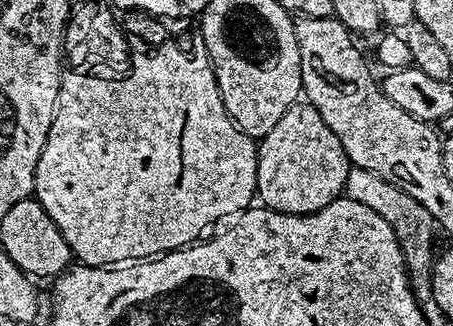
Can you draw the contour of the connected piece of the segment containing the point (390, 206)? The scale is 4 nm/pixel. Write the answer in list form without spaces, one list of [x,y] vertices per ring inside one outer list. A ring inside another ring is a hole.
[[[352,166],[350,173],[346,175],[344,196],[368,205],[369,209],[379,213],[389,223],[401,245],[407,276],[410,279],[410,287],[414,291],[415,299],[420,304],[430,304],[432,302],[432,269],[435,260],[433,237],[437,235],[437,224],[432,214],[404,190],[397,189],[395,185],[389,184],[384,178],[373,174],[372,171],[357,166]]]

